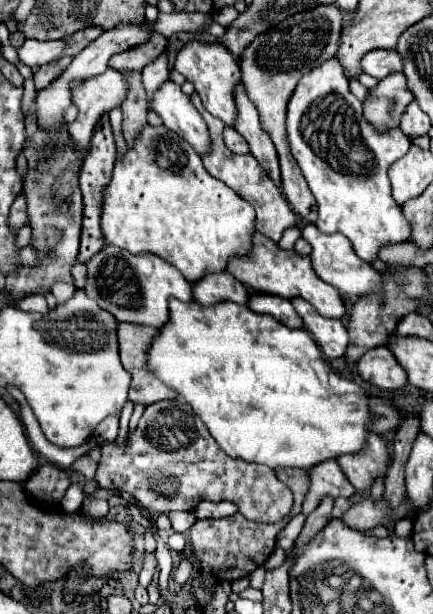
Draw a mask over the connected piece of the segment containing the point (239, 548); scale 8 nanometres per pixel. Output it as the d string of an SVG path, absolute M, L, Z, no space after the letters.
M234 514L222 520L198 520L188 532L188 542L194 548L194 558L200 560L198 576L210 572L216 580L234 582L252 574L272 554L276 536L284 528L284 524L284 520L276 524L258 524L246 520L242 514Z

